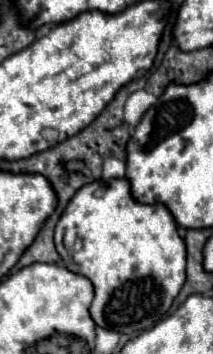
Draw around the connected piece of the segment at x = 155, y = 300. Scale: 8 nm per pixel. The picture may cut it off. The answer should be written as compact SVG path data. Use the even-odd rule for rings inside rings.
M100 179L84 185L72 197L58 223L64 233L56 233L56 249L62 255L64 265L70 271L88 277L94 285L90 315L98 327L130 335L150 329L162 319L162 315L168 313L174 297L186 281L186 245L182 245L174 217L162 203L142 205L134 201L130 197L130 183L126 179ZM76 237L82 239L82 251L70 253L72 239Z

